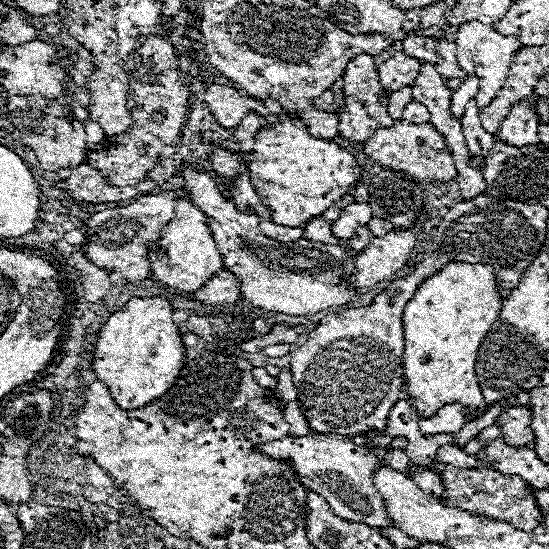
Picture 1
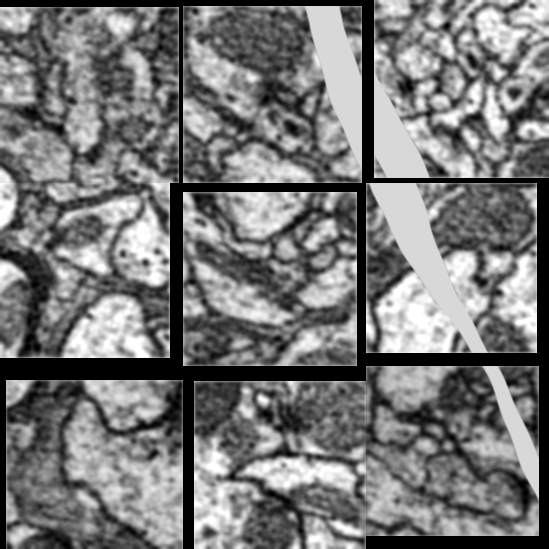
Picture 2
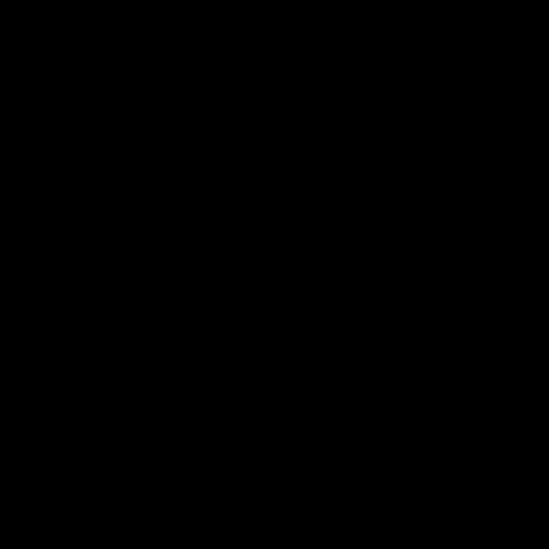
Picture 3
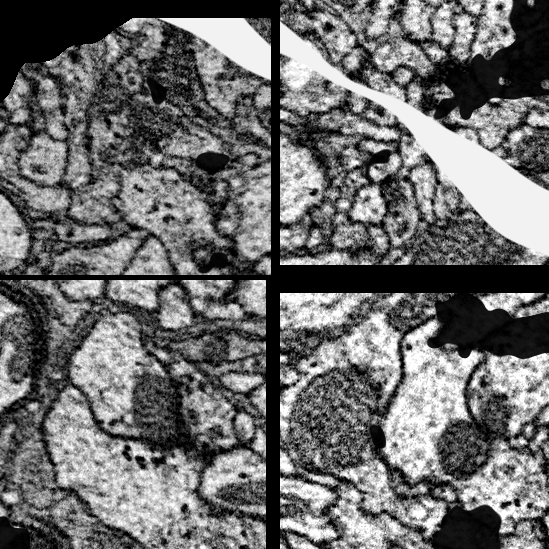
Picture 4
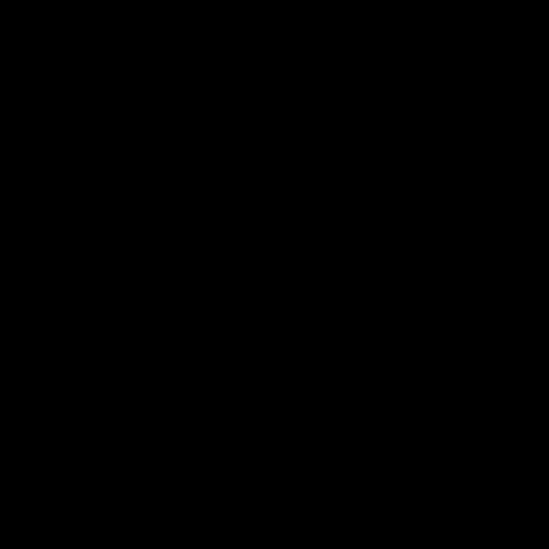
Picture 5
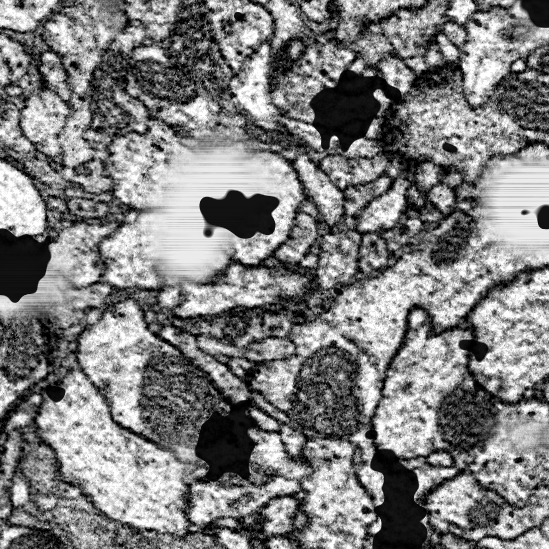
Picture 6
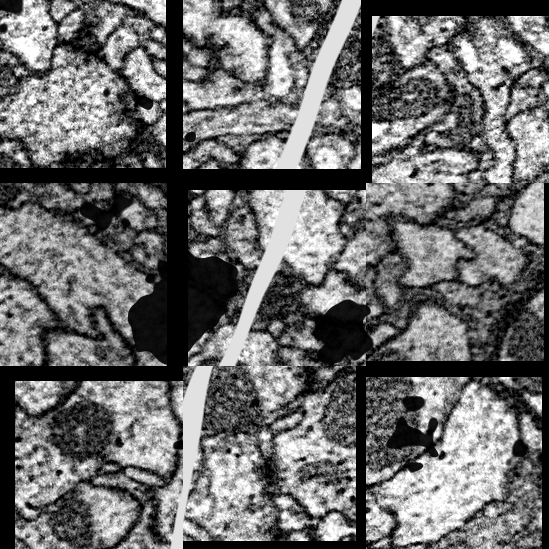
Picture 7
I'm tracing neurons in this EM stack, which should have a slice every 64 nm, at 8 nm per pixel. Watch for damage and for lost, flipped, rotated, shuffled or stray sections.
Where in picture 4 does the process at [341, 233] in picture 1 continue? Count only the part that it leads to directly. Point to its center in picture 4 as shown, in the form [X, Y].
[371, 207]

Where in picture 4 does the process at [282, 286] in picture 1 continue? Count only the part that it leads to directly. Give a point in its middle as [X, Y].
[175, 211]

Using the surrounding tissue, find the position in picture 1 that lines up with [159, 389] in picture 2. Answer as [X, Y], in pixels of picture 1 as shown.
[164, 371]

